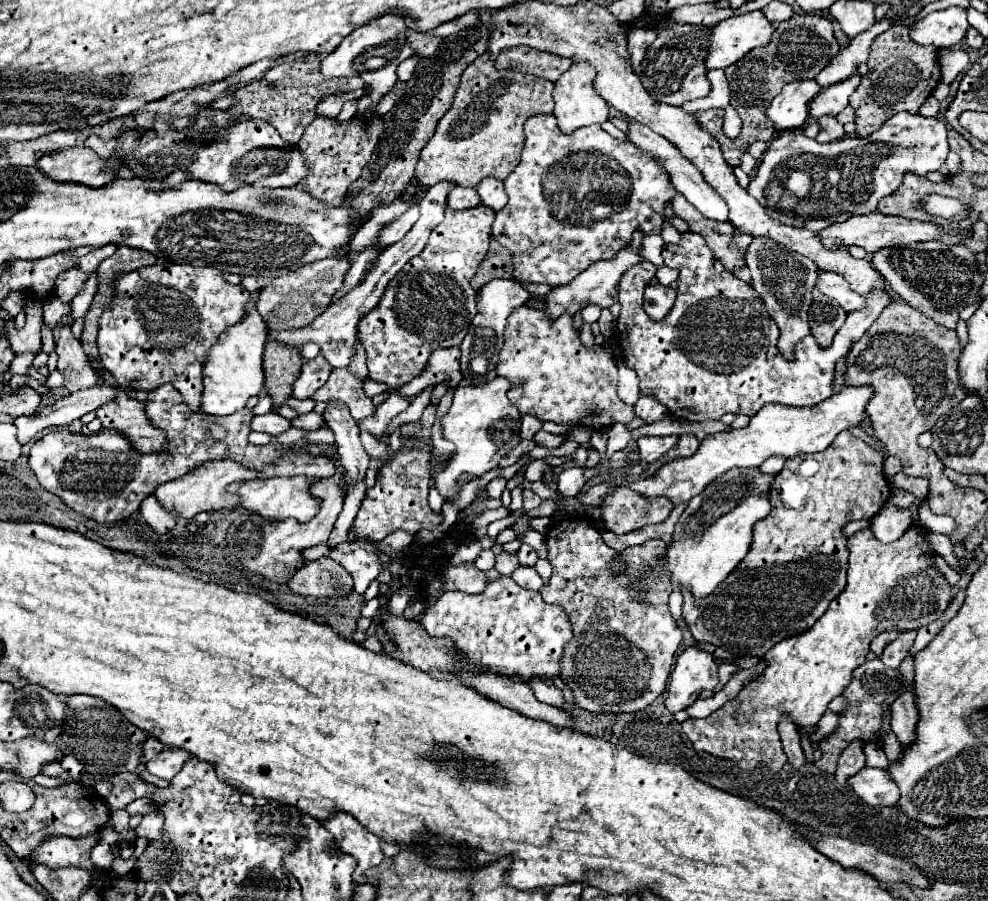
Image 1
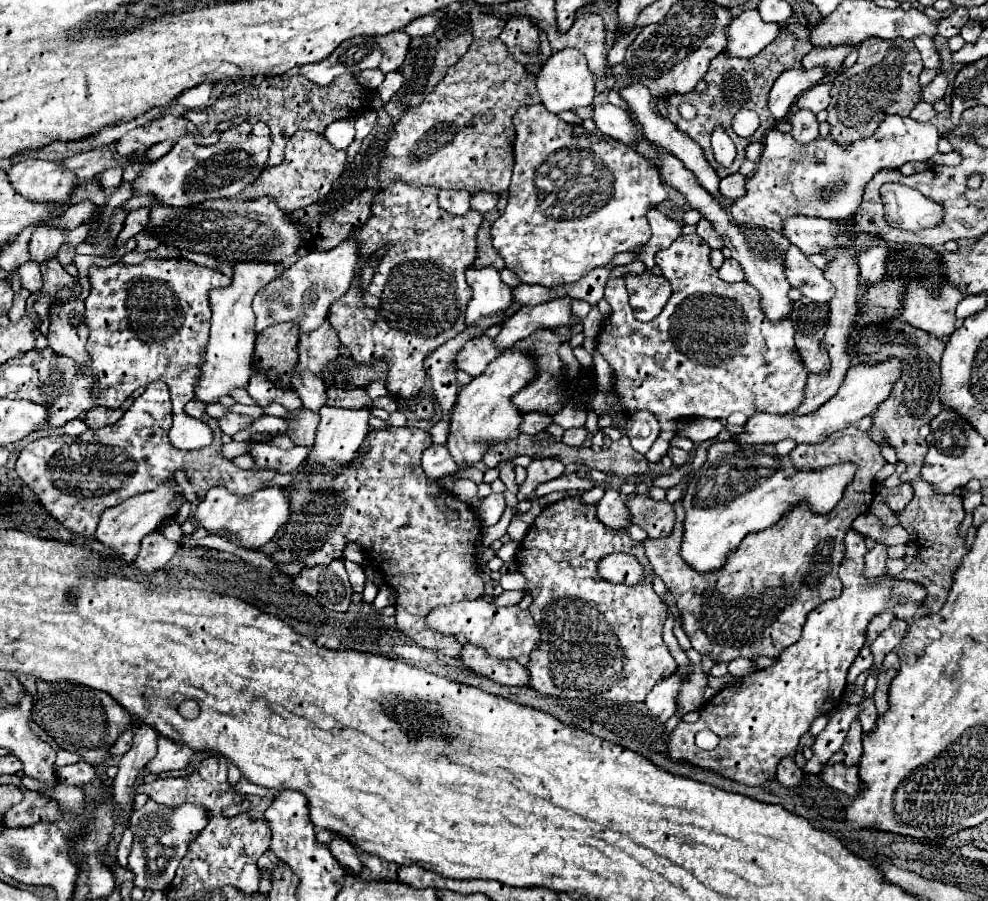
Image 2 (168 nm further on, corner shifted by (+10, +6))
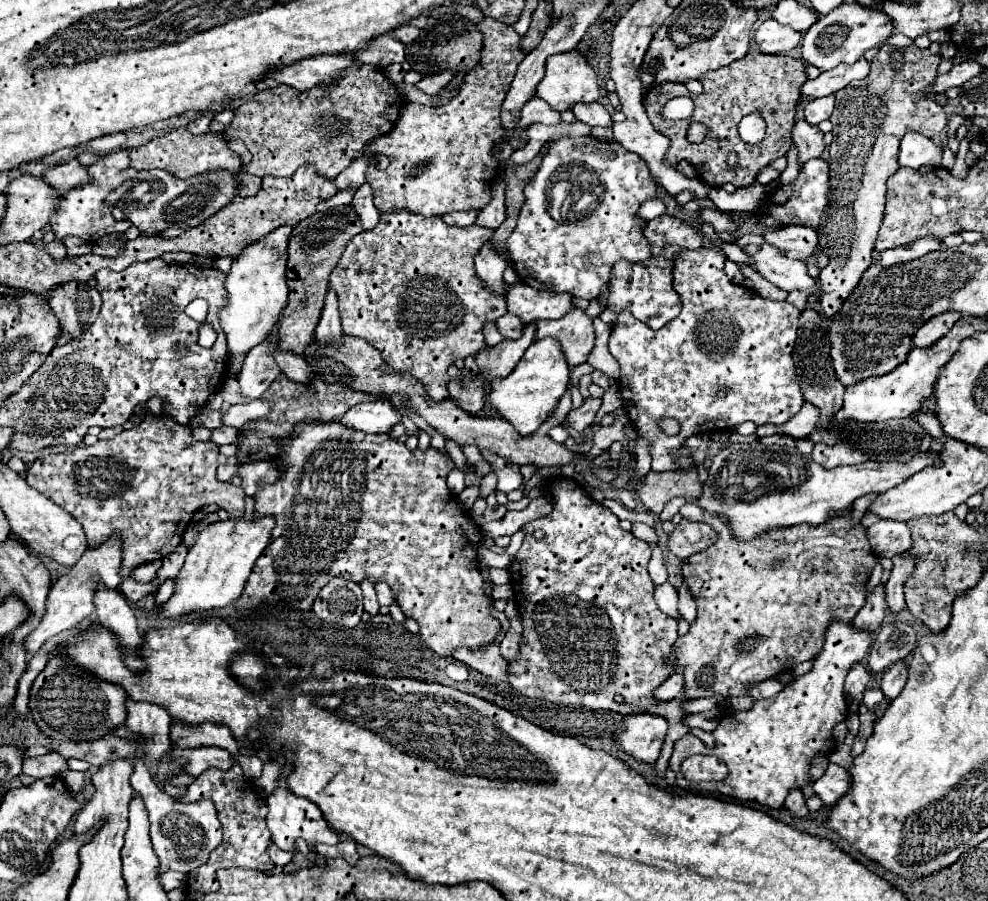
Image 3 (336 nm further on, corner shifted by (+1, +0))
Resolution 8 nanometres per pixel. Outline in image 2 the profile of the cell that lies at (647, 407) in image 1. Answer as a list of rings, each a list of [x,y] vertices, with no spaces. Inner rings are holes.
[[[634,411],[626,417],[626,435],[638,453],[646,453],[660,433],[660,425],[650,411]]]

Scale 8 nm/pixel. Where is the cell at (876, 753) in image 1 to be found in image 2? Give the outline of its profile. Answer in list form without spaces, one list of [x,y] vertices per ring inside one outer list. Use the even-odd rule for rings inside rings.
[[[866,699],[866,701],[862,703],[862,711],[860,711],[860,715],[858,715],[858,721],[862,723],[862,729],[864,729],[866,735],[874,731],[876,719],[878,719],[878,711],[876,711],[876,707],[874,707],[874,701],[872,701],[872,699]]]

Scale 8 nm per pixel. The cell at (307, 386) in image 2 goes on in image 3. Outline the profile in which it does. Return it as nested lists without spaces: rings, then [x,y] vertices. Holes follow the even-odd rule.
[[[275,349],[275,351],[273,351],[273,359],[277,361],[277,365],[281,367],[281,371],[283,371],[289,379],[301,381],[301,383],[311,381],[313,373],[309,371],[307,361],[305,361],[303,357],[299,357],[297,353],[287,353],[287,351]]]

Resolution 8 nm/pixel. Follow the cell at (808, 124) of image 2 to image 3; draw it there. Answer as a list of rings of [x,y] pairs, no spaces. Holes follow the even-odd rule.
[[[795,121],[791,135],[793,135],[793,145],[799,151],[799,157],[797,157],[799,167],[803,167],[805,161],[823,155],[825,143],[823,143],[823,133],[819,131],[819,127],[809,125],[805,121]]]

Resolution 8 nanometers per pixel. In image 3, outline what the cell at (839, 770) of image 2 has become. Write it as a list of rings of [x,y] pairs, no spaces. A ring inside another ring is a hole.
[[[829,763],[823,777],[819,777],[813,783],[813,789],[815,789],[815,795],[823,801],[823,805],[835,805],[847,793],[849,783],[851,783],[851,779],[849,779],[847,769],[839,767],[835,763]]]

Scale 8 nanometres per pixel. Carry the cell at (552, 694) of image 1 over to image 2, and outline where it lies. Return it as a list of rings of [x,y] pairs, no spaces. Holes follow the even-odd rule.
[[[464,645],[460,659],[472,667],[476,673],[500,683],[500,685],[514,685],[514,687],[526,687],[528,685],[528,669],[518,665],[518,661],[500,661],[496,657],[486,655],[480,647]]]

